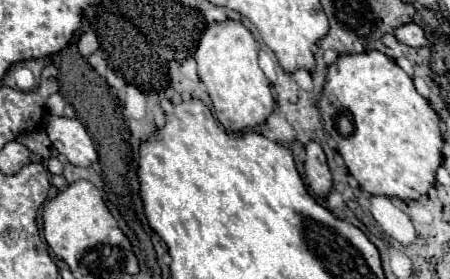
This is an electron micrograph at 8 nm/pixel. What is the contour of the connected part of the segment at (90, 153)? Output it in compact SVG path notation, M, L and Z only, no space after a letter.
M47 114L43 128L53 146L75 166L89 166L97 160L95 146L77 118Z

